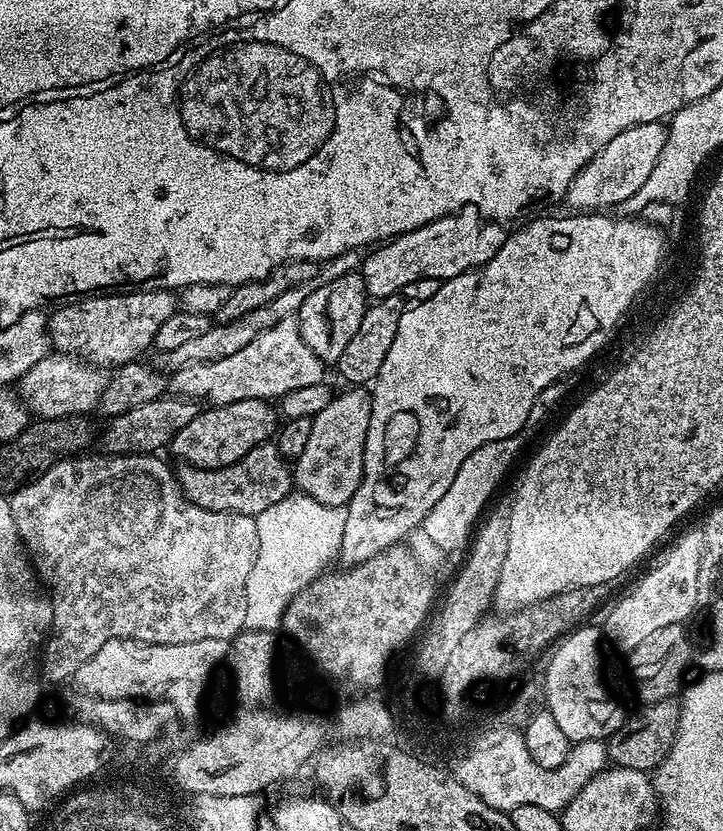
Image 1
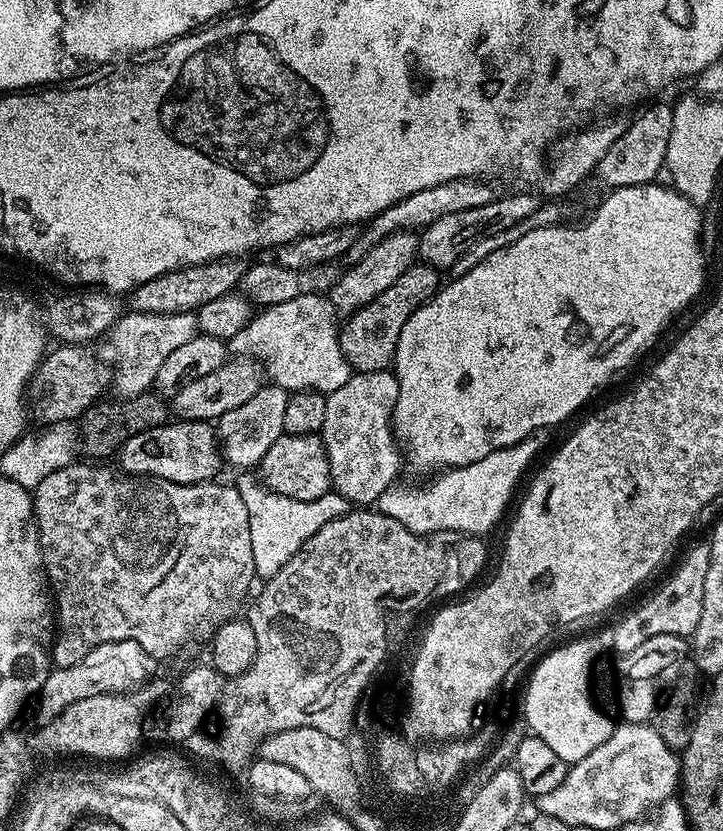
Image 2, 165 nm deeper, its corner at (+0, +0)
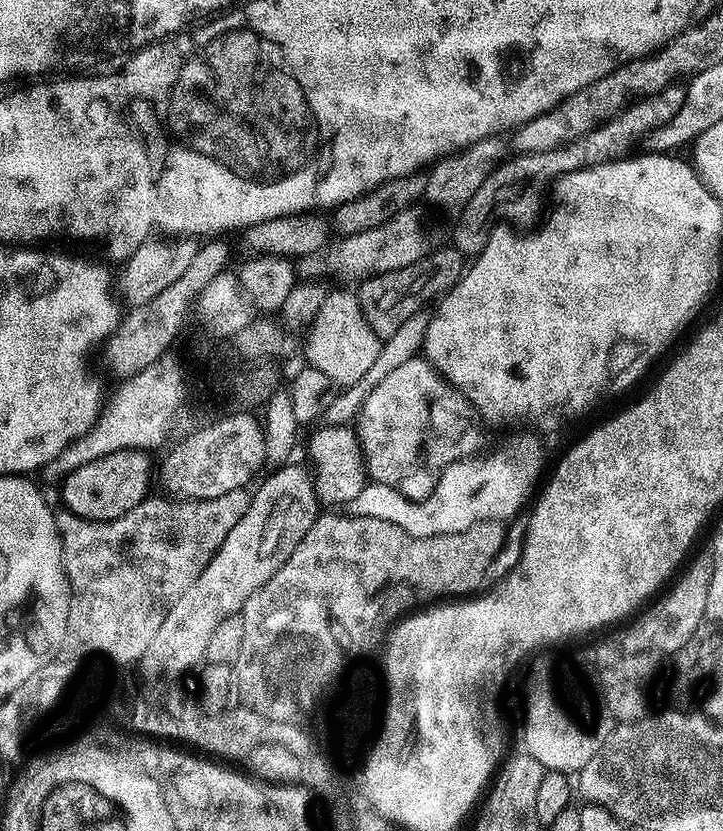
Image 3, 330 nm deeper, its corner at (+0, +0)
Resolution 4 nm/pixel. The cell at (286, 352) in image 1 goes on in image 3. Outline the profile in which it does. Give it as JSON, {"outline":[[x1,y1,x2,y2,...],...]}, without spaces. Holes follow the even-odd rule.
{"outline":[[329,291,306,333,308,341,304,344,304,356,308,359,305,360,307,367,322,370,322,374,326,374,326,378,330,378,336,386,358,382,380,353,382,342,370,330,355,291]]}

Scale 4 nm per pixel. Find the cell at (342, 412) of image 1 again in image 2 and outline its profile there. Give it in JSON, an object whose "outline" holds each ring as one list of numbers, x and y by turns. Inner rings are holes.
{"outline":[[391,371,358,372,346,382,346,386,327,393,326,422,322,439,330,462,332,488,352,506,372,506,387,488,397,483,402,452,392,435,392,411,398,402,398,382]]}

